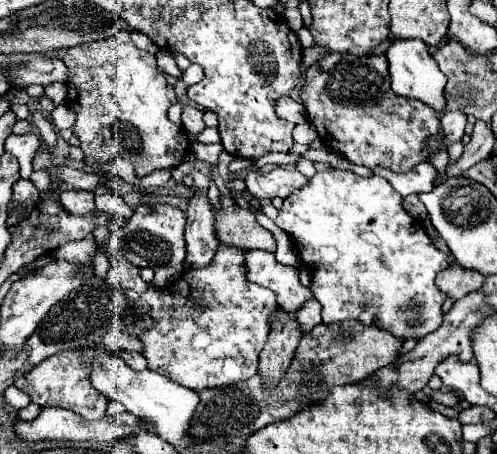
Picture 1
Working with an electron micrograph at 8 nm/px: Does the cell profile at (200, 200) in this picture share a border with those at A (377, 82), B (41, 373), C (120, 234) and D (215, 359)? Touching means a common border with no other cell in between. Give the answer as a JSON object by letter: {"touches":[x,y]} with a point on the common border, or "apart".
{"A":"apart","B":"apart","C":{"touches":[184,240]},"D":{"touches":[207,264]}}

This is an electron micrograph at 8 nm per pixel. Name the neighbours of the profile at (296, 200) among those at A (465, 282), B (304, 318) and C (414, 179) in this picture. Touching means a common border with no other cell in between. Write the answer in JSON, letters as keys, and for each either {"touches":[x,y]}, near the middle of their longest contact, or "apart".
{"A":{"touches":[435,282]},"B":{"touches":[320,309]},"C":{"touches":[389,184]}}

